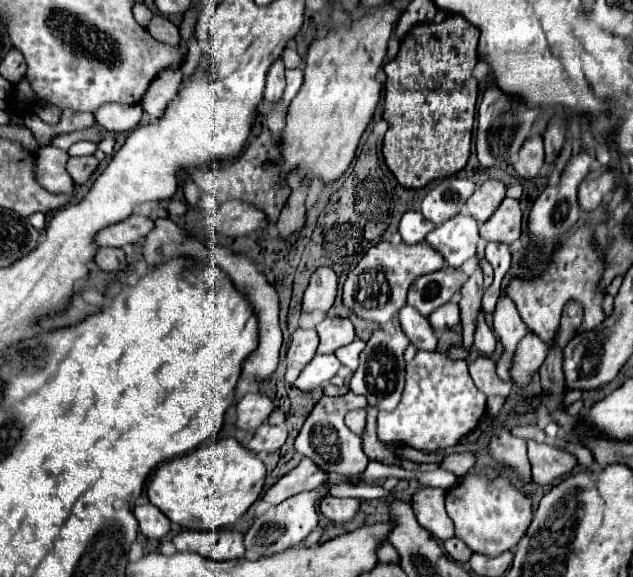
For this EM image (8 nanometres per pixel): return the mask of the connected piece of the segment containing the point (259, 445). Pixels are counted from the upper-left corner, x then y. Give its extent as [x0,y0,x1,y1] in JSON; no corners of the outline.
[248,425,288,453]

